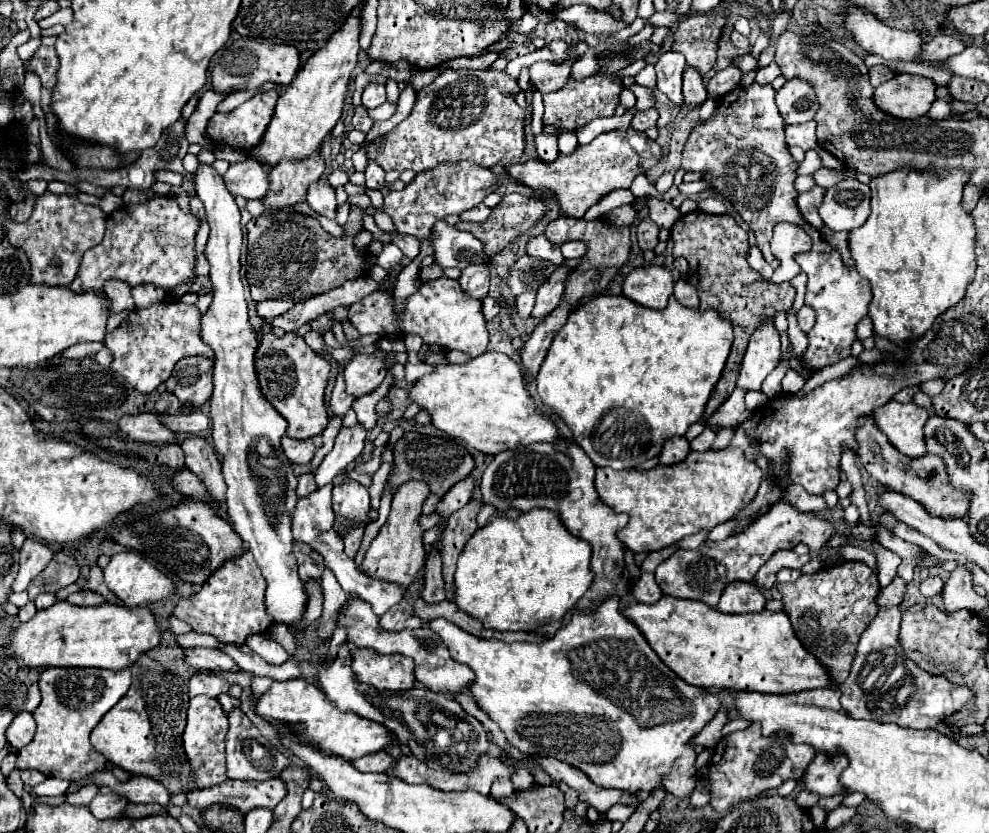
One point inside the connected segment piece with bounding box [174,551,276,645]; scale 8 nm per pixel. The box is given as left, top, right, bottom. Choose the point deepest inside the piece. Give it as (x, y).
(230, 606)

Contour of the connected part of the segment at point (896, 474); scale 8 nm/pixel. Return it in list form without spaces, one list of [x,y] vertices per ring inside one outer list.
[[[872,419],[862,421],[862,427],[856,431],[856,439],[860,443],[858,459],[862,461],[866,471],[872,477],[876,477],[880,483],[888,485],[892,491],[898,491],[898,493],[904,493],[906,497],[916,499],[932,515],[938,515],[942,519],[964,517],[968,513],[970,493],[958,491],[956,487],[950,487],[950,483],[946,483],[946,465],[942,463],[942,459],[938,459],[938,455],[926,455],[920,459],[904,457],[902,453],[898,453],[898,449],[890,445],[886,435],[882,435],[882,431],[874,425]]]

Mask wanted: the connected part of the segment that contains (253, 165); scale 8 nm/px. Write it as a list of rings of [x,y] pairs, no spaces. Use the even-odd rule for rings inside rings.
[[[254,159],[230,165],[228,173],[224,175],[224,183],[232,195],[242,195],[246,199],[262,199],[262,195],[266,195],[270,189],[268,169]]]

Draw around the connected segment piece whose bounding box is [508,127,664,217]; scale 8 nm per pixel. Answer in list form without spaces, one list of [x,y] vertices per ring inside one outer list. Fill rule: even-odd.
[[[628,127],[602,133],[590,145],[580,145],[572,155],[560,153],[558,159],[550,165],[532,159],[526,163],[510,165],[508,173],[532,189],[556,193],[556,199],[568,217],[582,217],[594,203],[598,203],[610,191],[630,189],[634,177],[648,173],[660,163],[662,157],[662,147],[656,141],[648,139],[644,133],[638,133],[636,145],[636,131]]]

